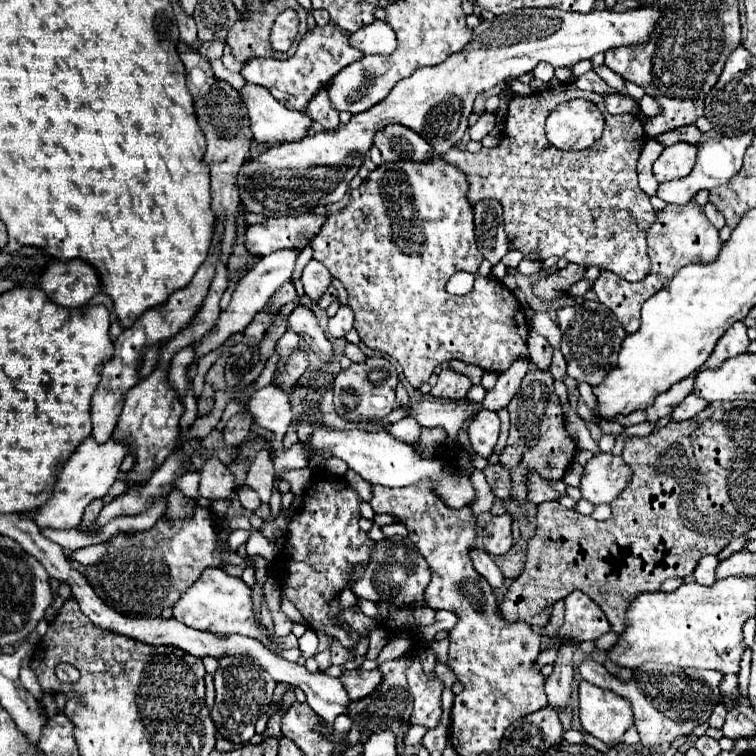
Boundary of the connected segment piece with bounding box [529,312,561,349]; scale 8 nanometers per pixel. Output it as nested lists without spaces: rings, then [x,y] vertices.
[[[536,312],[529,325],[535,332],[545,337],[553,349],[559,349],[561,331],[559,331],[559,327],[553,323],[553,319],[547,313]]]

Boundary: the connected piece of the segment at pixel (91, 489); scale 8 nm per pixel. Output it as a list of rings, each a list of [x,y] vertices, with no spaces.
[[[89,435],[87,439],[83,439],[83,443],[77,447],[77,451],[69,457],[69,461],[65,463],[59,479],[57,479],[57,487],[53,491],[53,497],[39,509],[35,523],[39,527],[55,527],[55,529],[73,529],[77,527],[77,523],[81,523],[83,519],[83,509],[97,497],[103,497],[109,487],[117,481],[117,475],[121,471],[121,463],[127,455],[129,447],[125,441],[117,441],[117,439],[109,439],[103,445],[99,445],[93,435]]]

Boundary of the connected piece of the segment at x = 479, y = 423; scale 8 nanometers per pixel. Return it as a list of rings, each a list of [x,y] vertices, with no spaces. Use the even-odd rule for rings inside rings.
[[[481,409],[473,423],[469,425],[469,439],[473,451],[477,451],[481,457],[489,457],[497,445],[499,437],[499,417],[495,411]]]

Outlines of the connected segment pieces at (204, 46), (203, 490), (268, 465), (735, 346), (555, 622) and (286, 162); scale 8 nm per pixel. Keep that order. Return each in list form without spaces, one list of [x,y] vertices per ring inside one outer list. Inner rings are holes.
[[[205,41],[205,43],[201,43],[201,47],[199,47],[197,53],[201,57],[205,57],[207,61],[215,61],[215,59],[221,59],[223,49],[225,49],[225,45],[219,43],[219,41]]]
[[[211,455],[205,459],[201,471],[201,481],[199,481],[199,495],[215,501],[215,499],[229,499],[231,489],[235,487],[235,479],[229,473],[227,465],[219,461],[217,455]]]
[[[263,447],[257,453],[255,461],[249,467],[245,485],[249,485],[251,489],[255,489],[259,493],[259,497],[261,497],[263,503],[269,503],[271,489],[273,489],[273,461],[269,457],[269,449]]]
[[[733,323],[725,335],[717,341],[717,347],[713,351],[713,355],[709,357],[709,361],[701,367],[701,369],[709,369],[709,367],[719,367],[725,359],[735,357],[739,353],[745,353],[749,347],[749,337],[747,337],[747,327],[745,323]]]
[[[557,601],[553,605],[553,611],[551,611],[551,617],[549,617],[547,625],[543,627],[543,635],[547,635],[547,637],[557,635],[557,631],[563,625],[563,621],[565,621],[565,605],[563,605],[563,601]]]
[[[639,7],[625,13],[595,9],[589,15],[573,15],[557,9],[521,9],[491,21],[485,19],[473,29],[469,47],[449,55],[439,65],[423,67],[411,77],[401,79],[381,103],[365,113],[353,115],[341,129],[313,133],[293,143],[275,143],[259,157],[247,159],[237,173],[243,207],[249,213],[265,217],[297,217],[319,205],[341,201],[349,181],[363,165],[363,155],[373,145],[373,133],[389,123],[401,123],[417,131],[437,155],[445,155],[463,137],[479,91],[489,91],[499,83],[507,83],[511,77],[521,77],[541,61],[553,67],[569,67],[619,45],[645,43],[659,17],[657,7]]]

